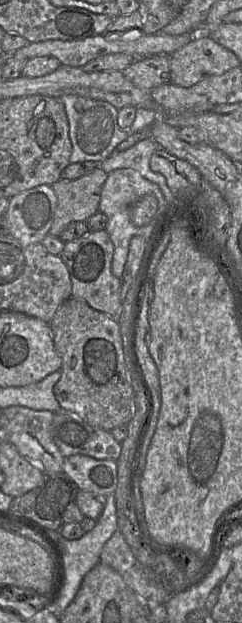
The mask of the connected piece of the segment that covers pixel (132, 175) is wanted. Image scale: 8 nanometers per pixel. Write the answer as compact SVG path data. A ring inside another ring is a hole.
M131 168L116 169L108 173L108 177L102 187L99 211L107 217L105 231L109 234L114 245L112 273L121 281L128 257L130 240L137 235L140 228L131 221L131 210L133 205L145 195L155 196L158 204L160 200L165 199L158 185L145 179L138 171Z

